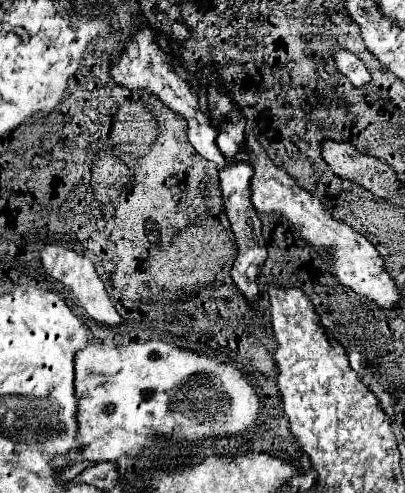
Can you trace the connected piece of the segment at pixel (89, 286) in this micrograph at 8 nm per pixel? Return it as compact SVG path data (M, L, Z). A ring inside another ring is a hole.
M48 244L48 246L44 246L44 248L40 250L40 260L42 260L44 270L46 270L52 278L60 280L62 284L66 284L66 286L76 294L76 298L80 300L80 304L84 306L84 310L86 310L92 318L96 318L96 320L100 320L100 322L106 322L106 324L112 324L112 326L122 322L122 318L118 316L118 312L114 310L114 306L112 306L112 302L110 302L110 298L108 298L108 294L106 294L106 288L104 288L102 280L98 278L98 272L96 272L94 264L92 264L88 258L84 258L84 256L80 256L80 254L76 254L76 252L68 250L68 248L62 248L62 246L58 246L58 244Z

